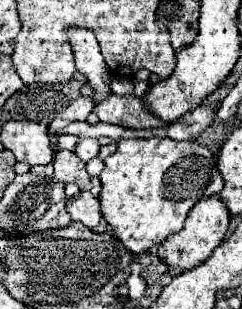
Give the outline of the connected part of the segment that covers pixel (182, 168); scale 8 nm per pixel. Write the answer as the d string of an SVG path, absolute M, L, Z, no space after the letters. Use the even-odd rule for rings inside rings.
M151 137L151 139L123 139L123 141L119 141L119 147L117 147L117 151L113 153L113 155L109 155L107 159L105 159L105 169L101 171L101 175L99 175L99 179L101 179L101 195L99 195L99 203L101 203L101 213L103 213L103 217L105 217L105 221L107 221L107 225L109 227L113 227L113 235L131 251L131 253L135 253L135 255L141 255L141 253L151 253L151 251L155 251L169 235L173 235L173 233L177 233L177 231L181 231L183 229L183 221L185 221L185 217L187 217L187 213L191 211L191 207L203 197L203 191L207 189L207 185L209 185L209 179L211 179L211 173L213 173L213 167L215 167L215 159L213 159L213 155L209 153L209 149L207 147L203 147L203 145L199 145L197 141L173 141L173 139L169 139L169 137Z

